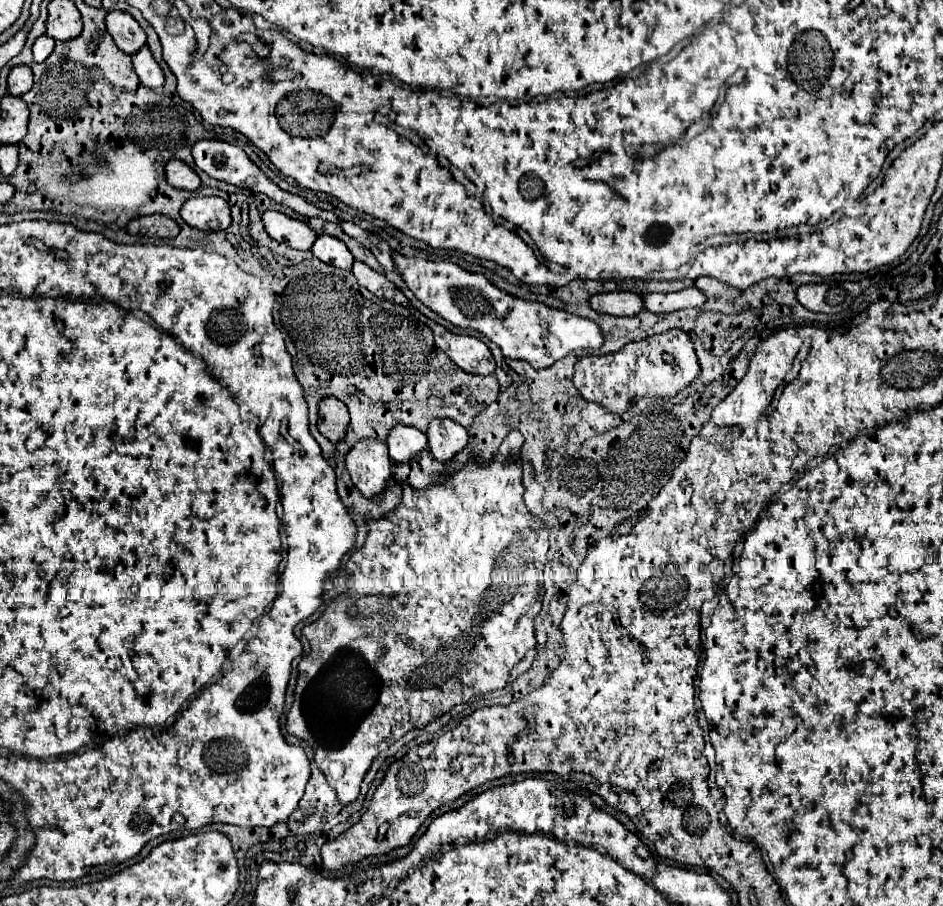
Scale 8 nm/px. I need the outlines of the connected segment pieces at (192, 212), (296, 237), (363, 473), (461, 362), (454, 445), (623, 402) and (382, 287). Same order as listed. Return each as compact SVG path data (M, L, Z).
M191 197L181 207L183 221L201 231L227 229L231 223L229 203L221 197Z
M265 211L263 223L265 223L267 233L275 241L285 243L285 245L299 249L299 251L309 251L313 247L313 241L317 239L317 233L307 223L287 217L279 211Z
M361 441L347 455L347 469L355 487L369 501L381 501L381 495L391 479L391 459L385 443Z
M423 317L423 321L431 327L435 335L435 345L447 353L447 357L459 365L467 373L475 375L491 375L495 371L495 361L491 351L483 341L469 335L455 335L449 333L445 327L437 325L435 321Z
M433 419L427 431L429 449L439 463L451 463L453 457L467 445L469 435L465 427L451 419Z
M669 329L663 335L635 341L603 357L583 357L575 365L573 383L585 401L601 403L611 413L625 413L643 397L671 399L699 377L701 365L695 355L691 337L681 329Z
M355 261L351 271L353 271L357 283L359 283L361 287L369 289L375 297L379 297L379 299L389 299L389 301L393 301L393 303L397 303L397 305L407 307L407 303L409 303L407 297L405 297L391 281L387 281L385 275L373 271L371 267L367 267L367 265L361 263L361 261Z

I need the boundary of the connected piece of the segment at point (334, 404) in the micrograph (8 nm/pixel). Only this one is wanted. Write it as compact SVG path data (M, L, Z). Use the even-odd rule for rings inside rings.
M325 397L325 401L321 401L319 405L319 431L331 443L337 443L345 439L347 427L349 427L349 413L345 409L345 403L333 397Z

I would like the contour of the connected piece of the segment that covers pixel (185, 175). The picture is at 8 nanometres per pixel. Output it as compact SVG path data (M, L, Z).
M171 159L165 167L165 173L167 173L167 181L171 187L175 189L183 189L183 191L197 191L201 187L201 179L199 175L189 167L185 165L183 161L179 159Z

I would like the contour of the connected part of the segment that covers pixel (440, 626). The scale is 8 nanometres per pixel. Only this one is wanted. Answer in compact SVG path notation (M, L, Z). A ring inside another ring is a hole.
M511 431L499 447L499 455L497 455L499 461L493 461L487 467L477 467L475 463L469 463L457 475L445 477L441 483L435 483L433 487L429 487L425 491L415 491L405 483L403 501L397 507L397 511L385 519L369 521L369 535L367 535L365 545L361 549L357 549L351 555L351 559L347 561L347 565L345 565L345 569L349 573L347 593L333 599L329 603L329 607L323 611L323 615L302 630L311 645L311 651L299 663L299 679L297 679L297 687L295 687L295 701L289 709L289 723L287 723L289 727L287 729L291 735L307 741L313 747L317 767L323 771L329 785L337 791L337 797L343 805L349 805L351 801L357 799L359 785L361 785L367 769L371 767L371 761L381 751L385 751L393 741L401 739L407 731L411 731L411 727L423 729L429 721L441 717L453 705L467 703L469 697L483 695L483 693L489 693L495 689L503 689L513 665L529 649L535 647L533 619L541 611L543 561L545 561L545 555L549 549L549 541L547 541L547 531L543 529L543 523L525 509L523 499L521 499L525 489L519 481L521 465L519 465L519 459L515 459L521 445L523 445L523 435L519 431ZM501 563L507 563L507 569L501 569Z

